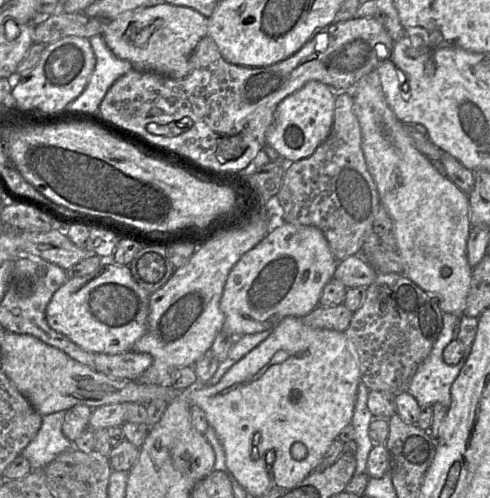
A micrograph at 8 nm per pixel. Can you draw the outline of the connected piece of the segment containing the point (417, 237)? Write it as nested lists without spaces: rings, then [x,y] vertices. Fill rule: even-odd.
[[[376,71],[361,78],[351,90],[358,117],[362,149],[369,173],[375,181],[382,205],[393,221],[397,251],[403,259],[404,275],[435,297],[443,313],[463,316],[473,268],[467,260],[467,240],[471,231],[469,195],[454,184],[412,143],[406,125],[389,107]]]

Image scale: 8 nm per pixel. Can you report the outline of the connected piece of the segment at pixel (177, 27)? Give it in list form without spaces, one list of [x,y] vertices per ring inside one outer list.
[[[160,2],[139,7],[107,20],[102,37],[115,56],[130,62],[137,71],[155,72],[183,79],[190,71],[190,56],[198,42],[208,35],[209,19],[186,6]]]

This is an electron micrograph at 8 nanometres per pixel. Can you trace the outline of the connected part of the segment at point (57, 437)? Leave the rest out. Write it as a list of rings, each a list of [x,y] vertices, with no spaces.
[[[58,411],[42,416],[42,423],[35,437],[22,450],[32,470],[42,470],[59,454],[72,448],[73,442],[62,432],[66,411]]]

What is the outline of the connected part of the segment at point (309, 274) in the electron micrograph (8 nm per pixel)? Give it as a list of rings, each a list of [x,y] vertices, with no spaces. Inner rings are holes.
[[[285,222],[246,252],[229,272],[220,300],[220,309],[225,316],[221,331],[242,336],[273,330],[287,316],[303,318],[319,306],[323,288],[334,278],[337,264],[320,229]]]

